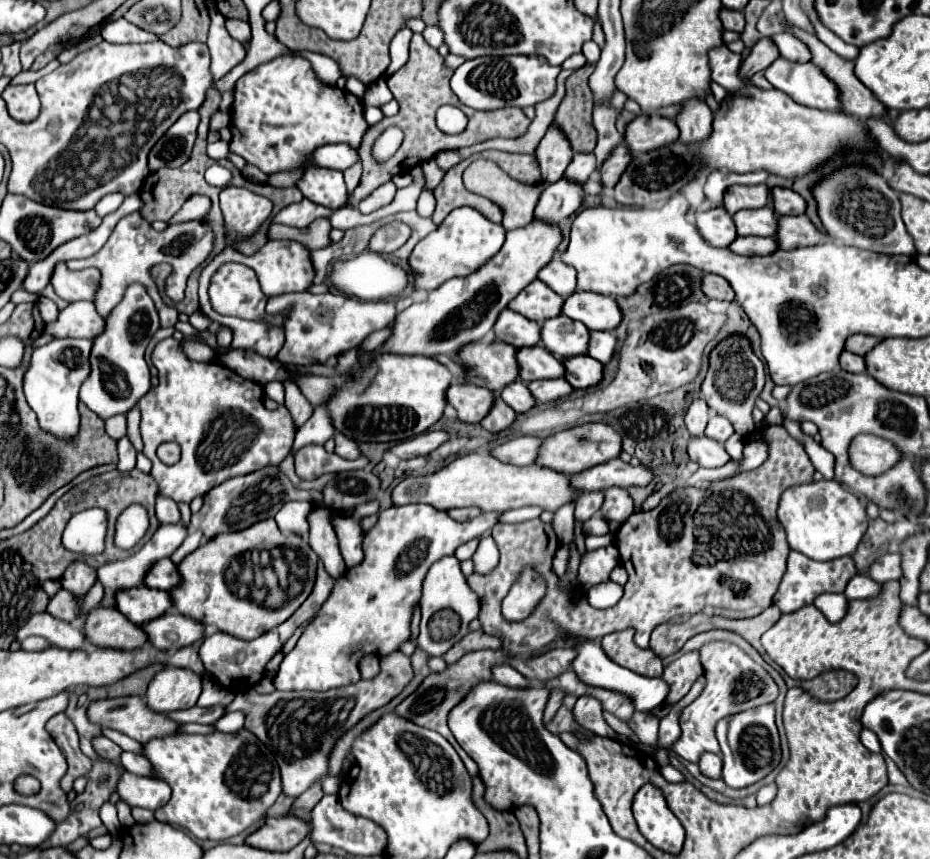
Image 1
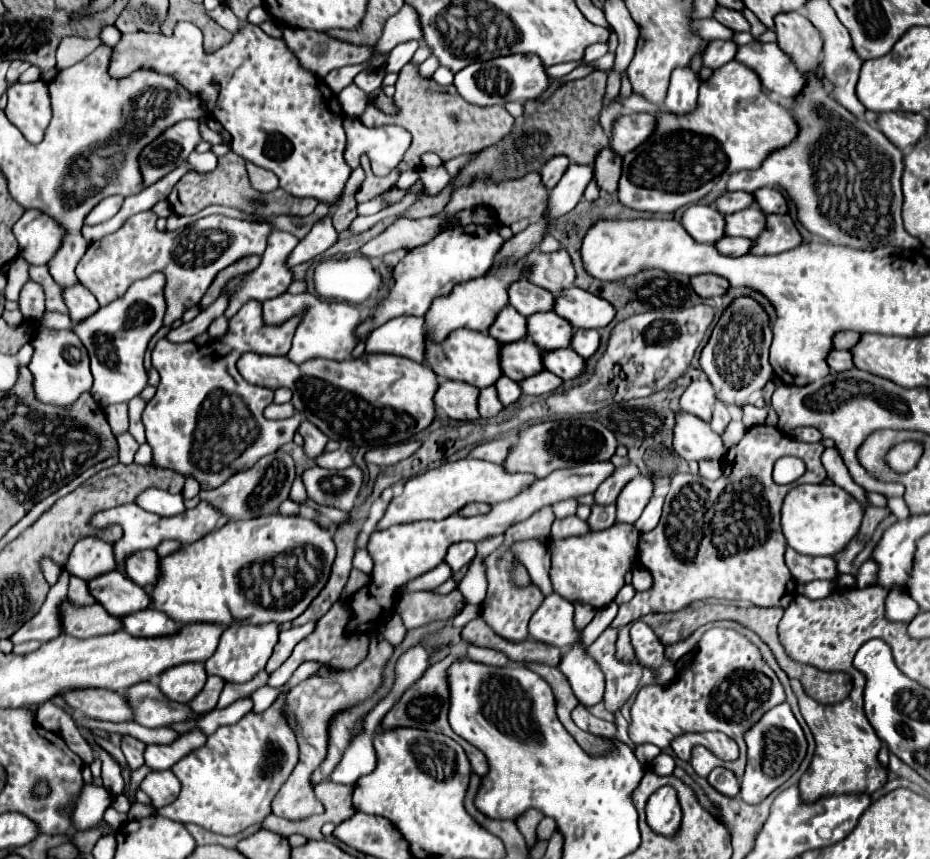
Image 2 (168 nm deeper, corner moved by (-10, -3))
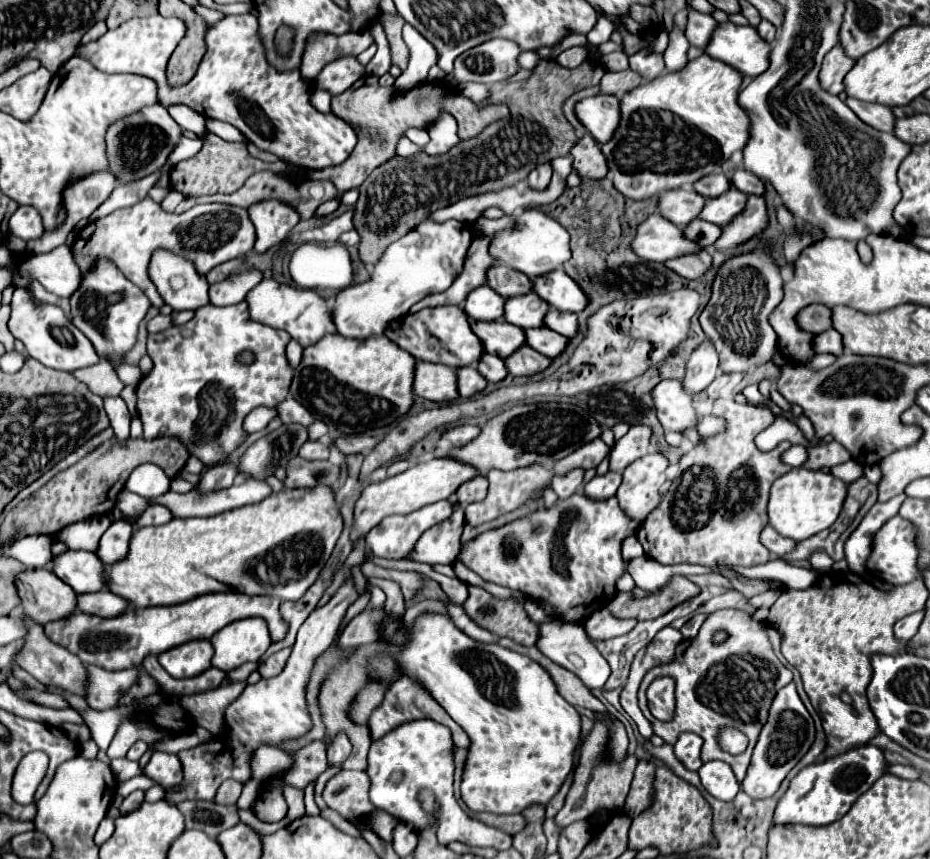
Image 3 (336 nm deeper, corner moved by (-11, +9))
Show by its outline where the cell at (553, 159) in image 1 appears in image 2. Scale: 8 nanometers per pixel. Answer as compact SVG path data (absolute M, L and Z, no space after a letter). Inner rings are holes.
M555 158L555 160L549 160L543 170L541 170L541 182L547 190L551 190L563 176L563 172L567 170L569 166L569 160L567 158Z

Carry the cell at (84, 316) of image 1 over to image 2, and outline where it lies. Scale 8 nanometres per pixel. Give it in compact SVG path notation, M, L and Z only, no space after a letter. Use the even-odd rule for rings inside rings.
M73 284L69 288L63 288L63 300L69 308L71 320L85 320L99 308L95 296L83 286L83 284Z

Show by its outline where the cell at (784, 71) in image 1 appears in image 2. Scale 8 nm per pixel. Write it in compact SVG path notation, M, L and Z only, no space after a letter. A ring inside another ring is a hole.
M753 40L745 46L739 46L733 60L753 70L759 76L761 86L783 104L789 104L791 96L795 96L805 84L803 74L787 56L783 56L783 52L779 52L777 44Z

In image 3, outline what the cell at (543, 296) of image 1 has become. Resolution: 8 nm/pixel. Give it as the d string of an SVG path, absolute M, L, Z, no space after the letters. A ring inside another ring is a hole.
M494 264L488 270L488 286L504 298L522 296L524 292L532 292L532 280L504 264Z

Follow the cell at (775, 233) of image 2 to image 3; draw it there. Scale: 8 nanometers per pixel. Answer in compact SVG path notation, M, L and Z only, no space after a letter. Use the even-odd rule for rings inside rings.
M748 196L748 204L740 216L736 216L728 226L722 228L722 236L716 240L714 248L736 248L750 238L758 236L768 228L768 208L762 196Z

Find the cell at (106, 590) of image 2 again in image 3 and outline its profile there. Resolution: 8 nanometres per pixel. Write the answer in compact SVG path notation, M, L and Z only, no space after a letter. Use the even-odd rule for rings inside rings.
M68 550L54 558L54 574L70 584L78 594L100 592L108 588L106 564L96 556L96 552L74 552Z

